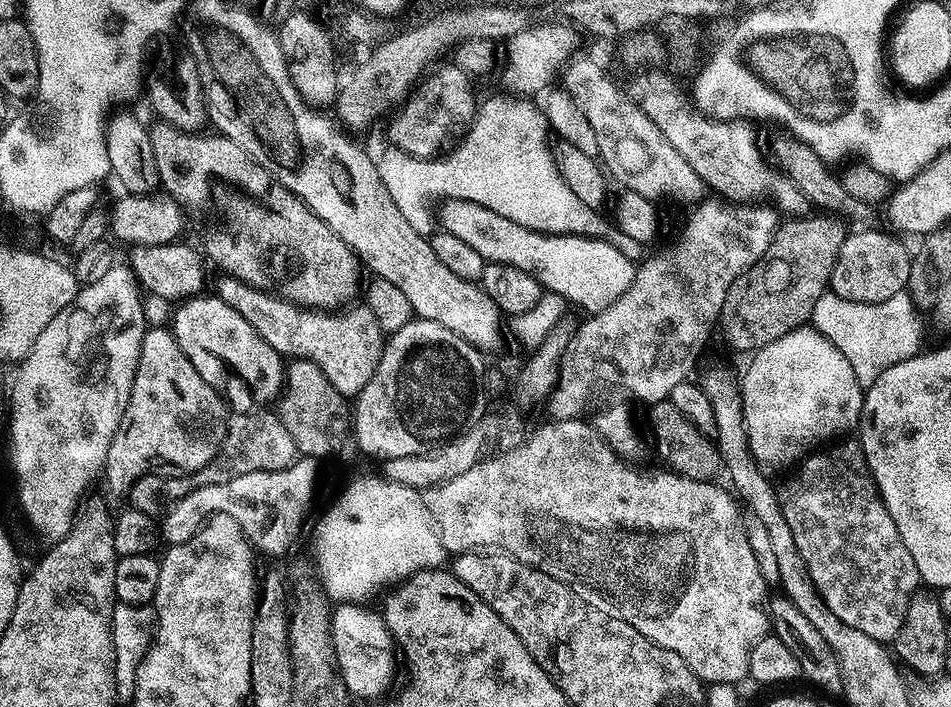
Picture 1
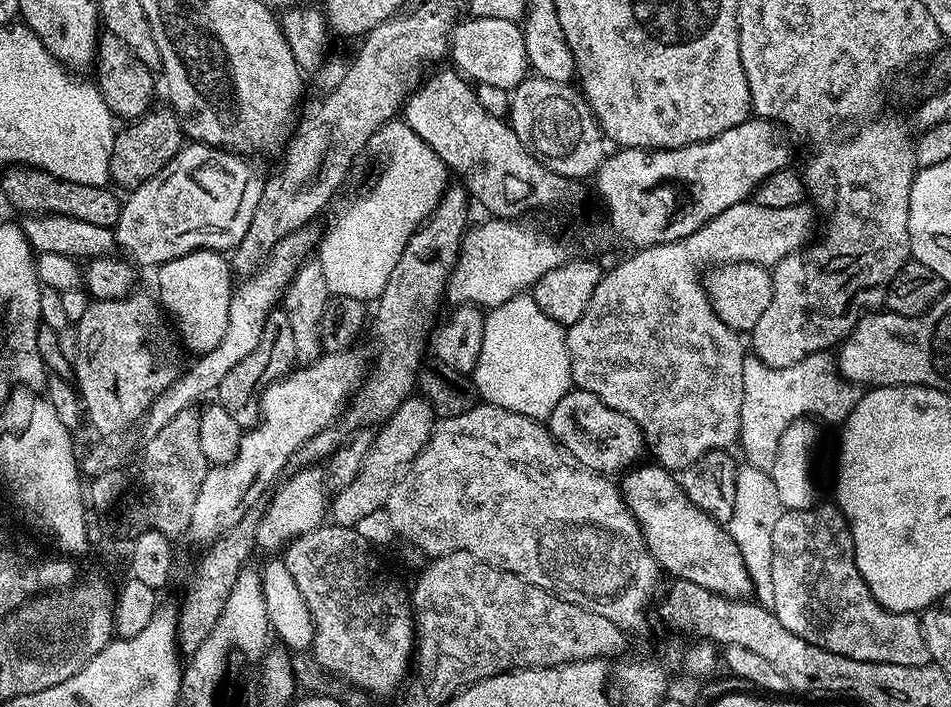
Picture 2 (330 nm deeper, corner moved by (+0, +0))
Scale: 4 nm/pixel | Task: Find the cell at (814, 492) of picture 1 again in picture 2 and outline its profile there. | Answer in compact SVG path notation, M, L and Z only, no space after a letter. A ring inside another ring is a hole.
M817 503L814 508L789 508L774 526L774 602L772 611L786 630L794 630L798 638L822 646L834 654L862 662L890 662L894 666L922 666L930 657L920 616L910 612L891 612L883 608L870 594L856 565L852 535L844 515L835 503Z

